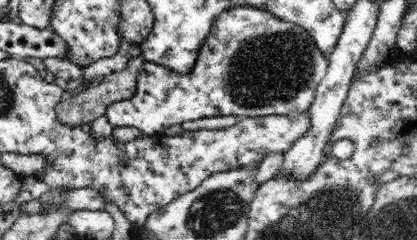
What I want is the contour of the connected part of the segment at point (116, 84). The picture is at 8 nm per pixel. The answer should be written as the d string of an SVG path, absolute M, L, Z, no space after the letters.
M135 56L132 58L132 62L125 66L125 70L105 75L84 91L65 96L59 101L59 104L54 106L57 118L63 124L76 126L90 124L97 118L105 116L105 110L109 104L129 100L133 96L135 86L137 86L136 76L143 63L144 60L140 56Z

